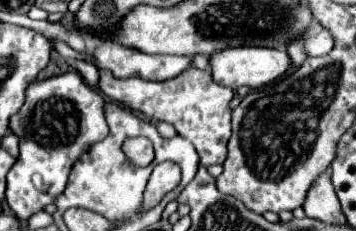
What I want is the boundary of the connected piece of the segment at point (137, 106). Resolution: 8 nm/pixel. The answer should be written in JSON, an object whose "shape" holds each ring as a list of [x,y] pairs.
{"shape":[[[99,68],[99,88],[111,100],[127,106],[133,112],[143,114],[149,120],[161,120],[175,126],[177,134],[191,140],[201,166],[223,164],[227,158],[227,142],[231,138],[231,108],[229,102],[233,98],[233,90],[221,86],[213,80],[209,72],[189,68],[183,76],[165,82],[149,82],[143,78],[115,78],[109,70]]]}

